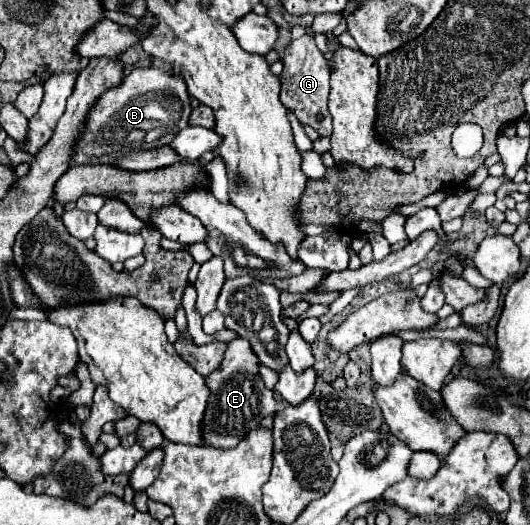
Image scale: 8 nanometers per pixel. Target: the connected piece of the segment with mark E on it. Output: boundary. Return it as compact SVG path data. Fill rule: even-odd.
M235 338L227 342L225 358L215 372L207 376L207 388L211 390L207 412L203 418L203 438L207 446L215 448L233 448L243 436L257 428L259 422L277 410L273 392L265 388L259 376L259 360L245 338Z

